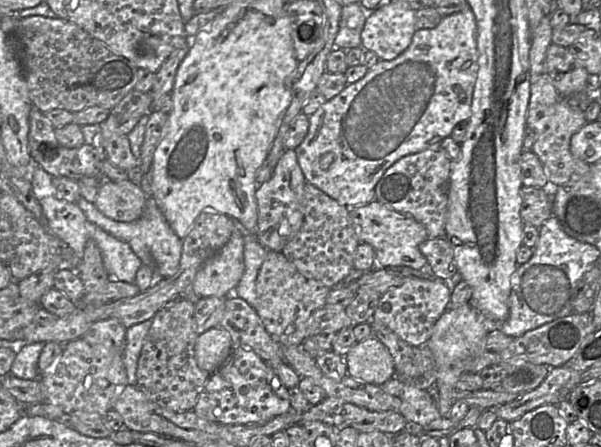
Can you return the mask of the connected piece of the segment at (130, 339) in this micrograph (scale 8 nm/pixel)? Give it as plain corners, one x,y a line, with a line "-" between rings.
152,319
133,325
126,331
123,360
129,385
137,386
138,360
151,326

